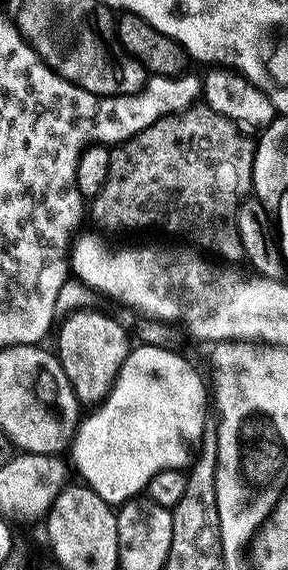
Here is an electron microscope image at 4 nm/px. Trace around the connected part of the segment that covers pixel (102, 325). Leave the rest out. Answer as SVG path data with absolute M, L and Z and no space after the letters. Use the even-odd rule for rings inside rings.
M80 309L75 316L77 319L74 322L67 323L62 328L61 336L57 340L57 346L55 345L56 353L61 359L63 372L67 372L72 385L76 384L79 376L85 376L89 372L93 376L105 376L107 372L111 372L110 384L107 384L107 388L103 390L103 396L99 394L97 398L93 398L89 394L89 400L83 400L80 403L85 408L100 407L108 398L117 379L117 373L123 368L125 358L131 349L131 341L129 342L128 336L125 335L124 328L115 319L108 318L105 314L99 314L93 309Z

